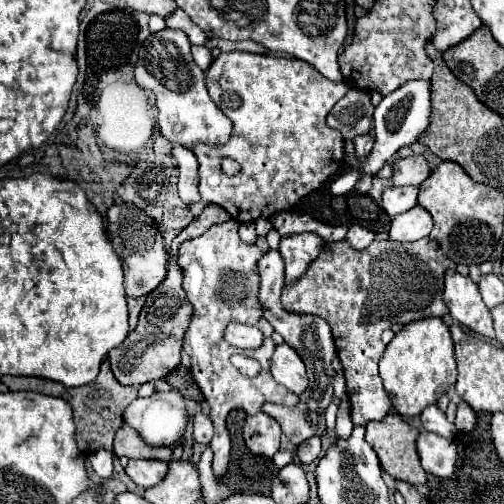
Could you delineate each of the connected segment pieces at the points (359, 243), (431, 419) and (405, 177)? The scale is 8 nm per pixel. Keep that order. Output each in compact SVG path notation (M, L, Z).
M353 225L347 233L347 241L351 243L353 249L365 249L371 245L371 241L375 239L375 233L369 229L363 229L359 225Z
M429 405L429 407L421 413L421 423L423 423L423 429L425 429L425 431L443 435L443 437L447 437L447 439L453 439L453 437L455 437L455 425L447 421L445 413L441 413L441 411L437 409L437 405Z
M413 155L397 159L393 163L393 183L401 185L421 185L431 175L429 161L423 155Z

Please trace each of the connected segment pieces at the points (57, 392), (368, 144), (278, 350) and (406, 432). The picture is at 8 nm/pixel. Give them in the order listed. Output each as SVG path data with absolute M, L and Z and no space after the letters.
M105 359L101 363L101 371L97 375L97 379L93 383L87 383L85 387L61 387L61 383L53 383L49 379L33 379L33 377L3 377L3 383L11 389L11 391L35 391L35 393L43 393L43 395L53 395L53 397L61 397L67 399L69 405L73 407L73 417L75 417L75 437L77 437L77 445L83 453L93 453L97 447L105 447L105 449L113 449L113 437L117 433L117 429L123 425L123 411L125 407L137 399L137 385L121 385L111 369L109 369L109 361Z
M359 135L353 139L353 143L355 143L355 153L359 157L365 157L365 155L369 155L369 151L373 147L373 137L371 135Z
M287 343L275 347L275 353L271 357L271 375L277 383L297 395L301 395L309 385L301 357Z
M389 413L385 419L381 421L369 421L367 423L367 443L375 449L383 471L387 471L391 477L399 479L399 481L407 481L411 485L423 485L427 481L425 471L421 469L419 463L419 455L415 449L415 441L419 437L419 431L415 427L411 427L405 419L401 419L401 415L397 413Z

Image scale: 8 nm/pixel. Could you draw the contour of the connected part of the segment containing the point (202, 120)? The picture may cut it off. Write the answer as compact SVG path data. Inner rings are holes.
M165 27L163 31L151 33L141 49L135 63L137 85L151 89L157 97L159 129L165 139L193 149L195 143L221 145L231 135L231 121L211 101L205 87L205 73L195 65L191 57L191 43L179 29Z

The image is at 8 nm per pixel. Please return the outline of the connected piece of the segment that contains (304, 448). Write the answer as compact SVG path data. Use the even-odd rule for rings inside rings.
M311 437L297 447L297 459L303 465L313 463L315 459L319 459L319 455L321 455L321 439L319 437Z

